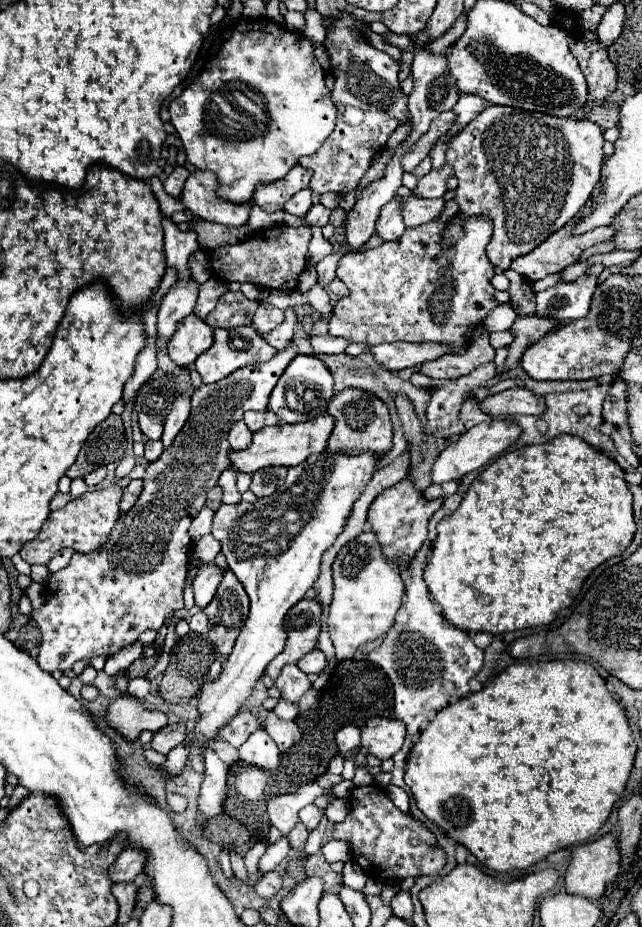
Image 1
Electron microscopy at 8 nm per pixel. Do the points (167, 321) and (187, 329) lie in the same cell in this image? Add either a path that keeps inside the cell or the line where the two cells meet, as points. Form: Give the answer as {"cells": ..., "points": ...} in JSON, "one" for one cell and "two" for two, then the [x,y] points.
{"cells":"two","points":[[165,346],[166,344],[169,344],[169,341],[171,341],[173,335],[177,332],[177,325],[179,324],[179,321],[193,313]]}

